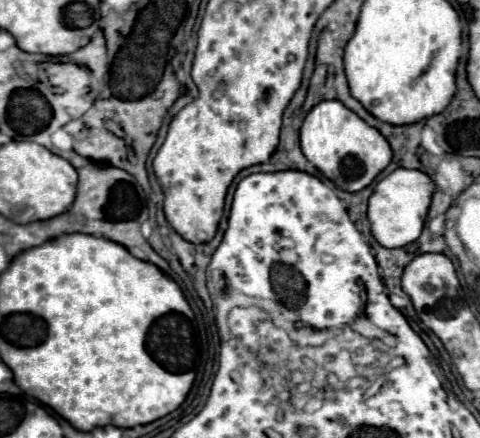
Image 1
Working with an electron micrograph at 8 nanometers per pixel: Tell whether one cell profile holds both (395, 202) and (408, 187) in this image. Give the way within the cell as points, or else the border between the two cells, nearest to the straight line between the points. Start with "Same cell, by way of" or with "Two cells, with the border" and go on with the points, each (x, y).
Same cell, by way of (401, 195)

